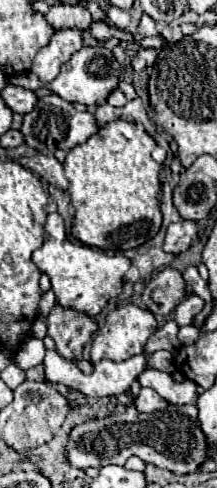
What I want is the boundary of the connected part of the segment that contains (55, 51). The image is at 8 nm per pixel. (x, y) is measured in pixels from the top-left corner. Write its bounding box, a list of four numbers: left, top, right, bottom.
[31,29,83,83]

